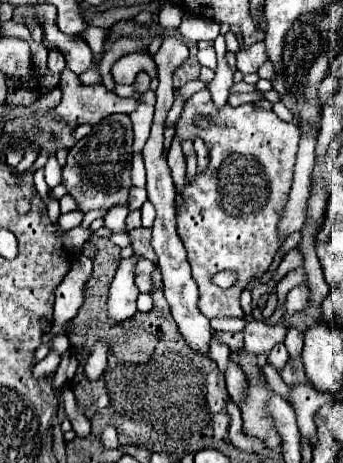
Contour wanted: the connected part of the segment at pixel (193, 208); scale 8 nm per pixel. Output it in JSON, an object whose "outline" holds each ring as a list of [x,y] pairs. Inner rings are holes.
{"outline":[[[201,90],[187,100],[183,114],[177,122],[177,134],[179,140],[201,136],[205,142],[213,142],[207,170],[197,172],[195,180],[187,182],[185,192],[177,194],[177,234],[187,250],[187,258],[193,268],[193,278],[199,286],[199,308],[207,318],[243,318],[245,314],[239,306],[239,294],[245,290],[245,286],[251,282],[255,274],[265,272],[271,266],[275,252],[281,246],[275,230],[293,182],[293,164],[297,156],[299,130],[295,124],[279,120],[271,110],[263,110],[253,104],[243,104],[237,108],[225,104],[219,110],[211,100],[209,90]],[[195,118],[209,118],[211,126],[199,128],[195,124]],[[221,270],[231,270],[237,276],[231,288],[219,288],[211,282],[211,276]]]}

